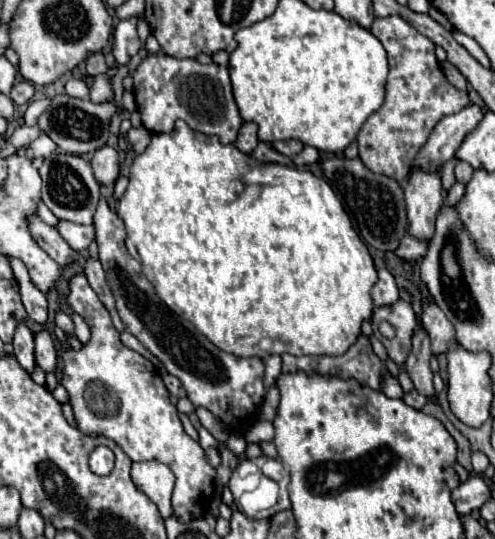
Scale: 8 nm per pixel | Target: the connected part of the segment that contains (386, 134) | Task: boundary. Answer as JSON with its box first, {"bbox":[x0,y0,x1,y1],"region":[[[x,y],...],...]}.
{"bbox":[358,17,470,183],"region":[[[378,17],[372,23],[372,35],[384,45],[388,53],[390,73],[386,79],[386,101],[374,111],[358,133],[358,149],[364,165],[380,175],[388,175],[398,183],[404,183],[410,175],[410,167],[426,143],[436,123],[450,113],[460,111],[470,103],[466,91],[452,87],[434,55],[434,43],[426,35],[418,33],[406,19]]]}

